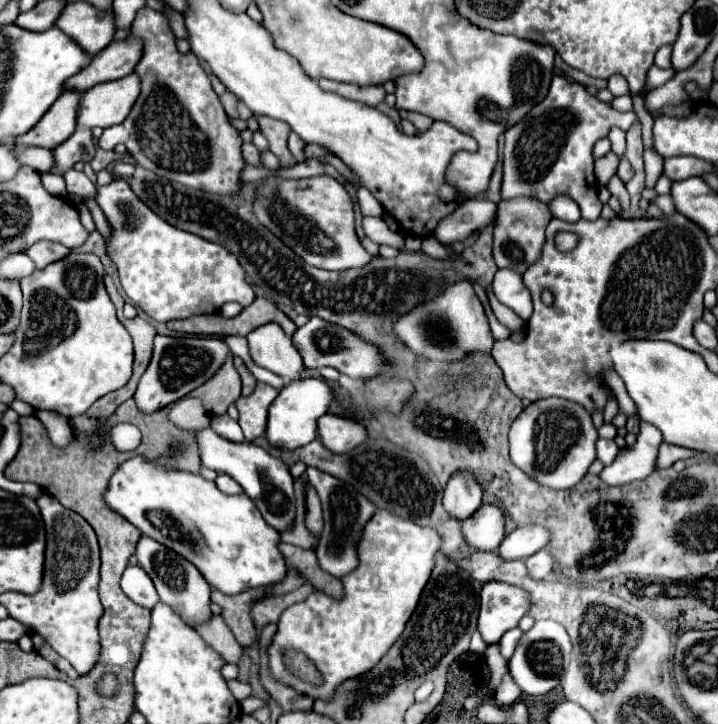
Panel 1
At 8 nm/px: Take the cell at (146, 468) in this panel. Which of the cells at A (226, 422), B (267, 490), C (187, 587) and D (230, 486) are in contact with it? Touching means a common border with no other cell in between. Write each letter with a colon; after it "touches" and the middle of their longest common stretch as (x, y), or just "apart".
A: apart
B: touches (260, 512)
C: touches (181, 555)
D: touches (224, 492)

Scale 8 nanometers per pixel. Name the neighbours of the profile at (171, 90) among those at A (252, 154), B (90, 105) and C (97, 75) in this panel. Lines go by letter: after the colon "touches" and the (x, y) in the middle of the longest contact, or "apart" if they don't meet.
A: touches (241, 154)
B: touches (132, 105)
C: touches (142, 49)

